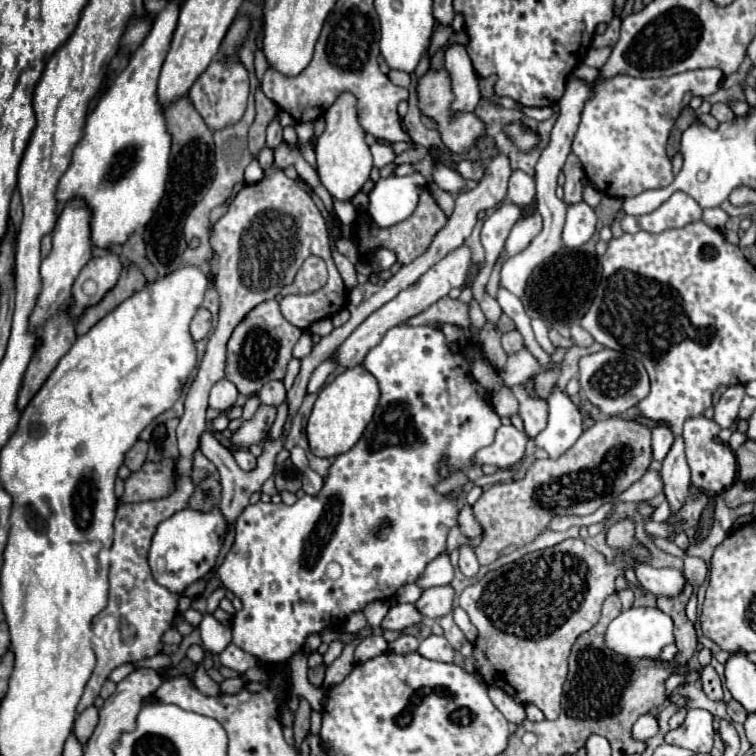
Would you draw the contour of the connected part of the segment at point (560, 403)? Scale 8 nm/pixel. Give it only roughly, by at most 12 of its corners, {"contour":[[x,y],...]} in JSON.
{"contour":[[551,389],[549,423],[533,441],[557,459],[585,431],[571,397]]}

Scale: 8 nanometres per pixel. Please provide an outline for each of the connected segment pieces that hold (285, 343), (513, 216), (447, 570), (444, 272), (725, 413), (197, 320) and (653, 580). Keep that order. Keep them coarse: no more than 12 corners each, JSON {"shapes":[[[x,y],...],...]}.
{"shapes":[[[275,299],[227,343],[225,377],[253,395],[283,379],[303,331]],[[503,203],[485,219],[481,243],[485,261],[503,249],[521,207]],[[447,553],[433,559],[415,581],[419,589],[443,587],[453,579]],[[461,245],[371,313],[337,349],[355,367],[381,337],[469,283]],[[744,385],[729,387],[715,405],[721,429],[735,425],[745,394]],[[199,309],[191,321],[193,341],[201,341],[211,329],[211,313]],[[637,565],[639,583],[655,597],[677,597],[687,585],[679,569]]]}

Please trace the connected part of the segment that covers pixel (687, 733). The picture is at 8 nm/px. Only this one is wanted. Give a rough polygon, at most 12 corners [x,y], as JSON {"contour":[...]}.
{"contour":[[689,709],[685,723],[665,743],[709,753],[713,715]]}

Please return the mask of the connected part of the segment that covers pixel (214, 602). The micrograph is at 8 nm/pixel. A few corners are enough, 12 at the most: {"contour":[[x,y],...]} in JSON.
{"contour":[[222,585],[207,599],[207,613],[213,614],[225,597]]}

